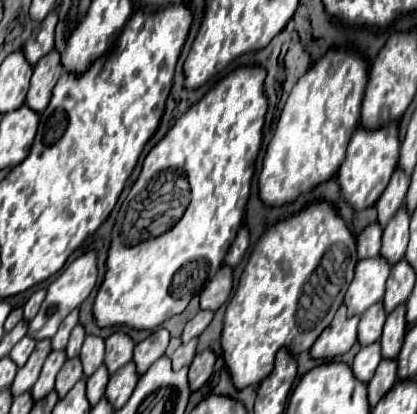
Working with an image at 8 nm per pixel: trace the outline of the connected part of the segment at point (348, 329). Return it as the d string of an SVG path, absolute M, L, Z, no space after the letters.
M342 304L342 308L338 308L330 328L326 328L326 332L322 332L322 336L316 340L314 348L310 350L312 358L332 360L336 356L346 354L356 342L356 326L358 326L358 320L348 318L346 306Z

